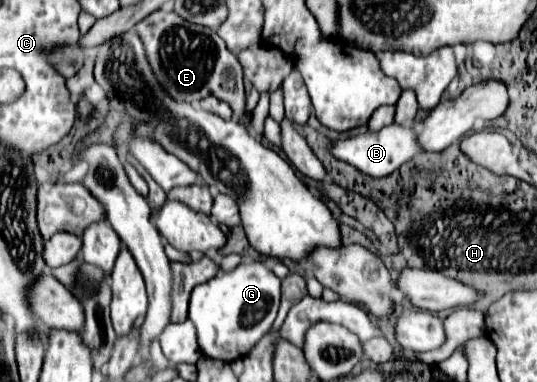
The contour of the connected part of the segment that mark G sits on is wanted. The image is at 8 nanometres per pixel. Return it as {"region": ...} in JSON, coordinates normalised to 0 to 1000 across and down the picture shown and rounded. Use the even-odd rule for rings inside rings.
{"region":[[[486,683],[445,688],[426,715],[408,715],[359,757],[352,835],[367,856],[371,908],[393,940],[438,945],[467,919],[501,866],[520,804],[520,725]]]}

